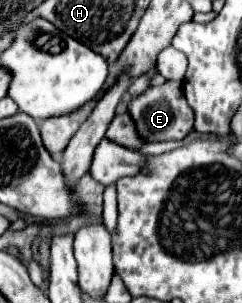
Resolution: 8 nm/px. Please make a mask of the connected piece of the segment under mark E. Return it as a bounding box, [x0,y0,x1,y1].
[129,82,193,142]

